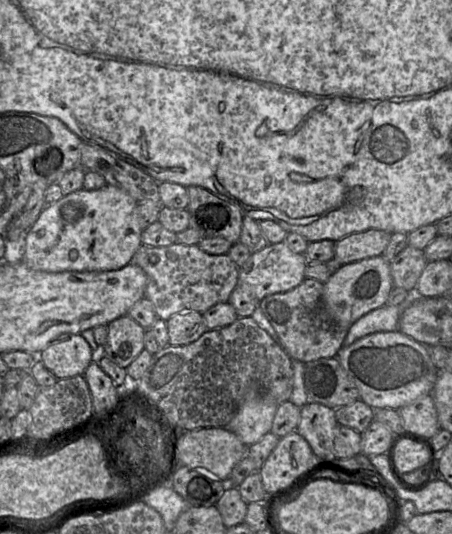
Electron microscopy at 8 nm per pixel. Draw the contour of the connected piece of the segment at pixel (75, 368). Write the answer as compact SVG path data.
M74 334L49 344L39 353L38 360L60 380L83 376L90 363L97 360L97 353L81 334Z

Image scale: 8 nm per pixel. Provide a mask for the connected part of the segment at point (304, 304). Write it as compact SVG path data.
M305 278L297 287L265 296L259 302L259 307L280 339L280 346L289 356L303 363L337 357L348 333L349 328L336 324L328 315L323 291L322 282Z

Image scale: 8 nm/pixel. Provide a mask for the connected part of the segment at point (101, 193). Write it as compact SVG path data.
M109 184L97 190L82 188L64 195L52 205L46 205L23 237L21 255L11 252L11 257L20 259L30 269L43 272L118 270L132 261L142 245L142 231L138 221L138 202L127 192Z

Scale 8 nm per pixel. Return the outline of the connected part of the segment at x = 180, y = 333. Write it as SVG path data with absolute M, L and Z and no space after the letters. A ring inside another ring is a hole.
M182 311L173 314L167 321L169 344L172 346L187 345L196 341L208 331L203 313Z

